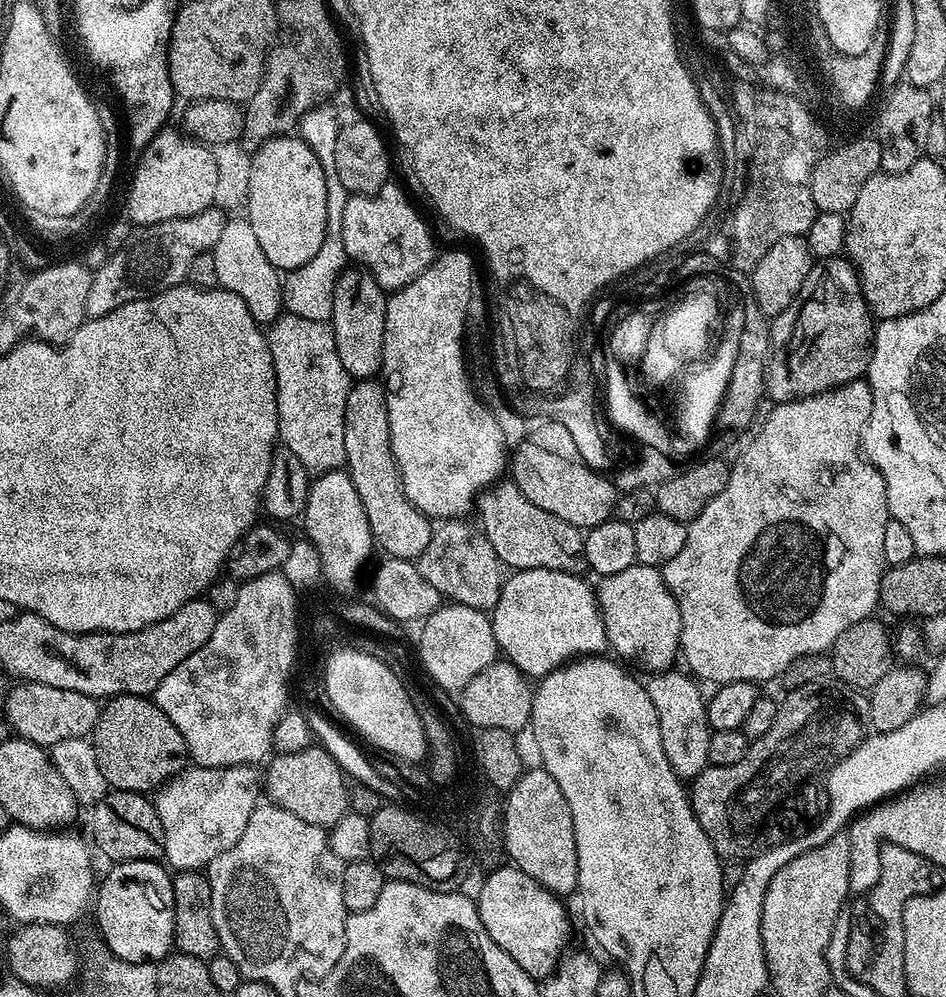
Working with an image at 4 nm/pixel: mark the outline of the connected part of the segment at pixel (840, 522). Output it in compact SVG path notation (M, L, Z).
M861 378L851 380L848 384L843 384L837 388L831 388L825 392L819 392L813 396L807 396L801 400L786 400L775 405L776 409L769 414L764 420L764 425L760 429L755 429L756 437L745 446L740 452L740 457L736 461L731 461L728 469L728 481L722 490L722 494L718 494L710 501L705 508L694 517L688 524L688 533L686 534L686 546L682 546L682 550L678 550L678 554L674 554L674 558L670 558L670 562L666 562L663 566L664 581L670 590L670 594L674 594L674 598L678 602L678 610L680 611L680 652L682 660L685 660L687 671L691 673L697 681L705 682L709 680L712 686L729 684L730 682L742 682L743 680L751 680L753 682L761 682L760 680L772 680L783 677L786 666L790 666L790 662L794 662L794 658L802 658L811 652L821 654L827 653L833 642L838 638L838 634L842 634L842 630L846 630L850 626L854 626L854 622L862 622L869 619L873 615L872 612L878 608L880 604L880 580L886 571L886 563L883 556L883 543L885 541L886 524L890 519L888 511L888 499L886 498L886 482L873 464L869 464L862 451L862 433L864 425L870 418L870 410L872 409L872 391L868 385L867 379Z

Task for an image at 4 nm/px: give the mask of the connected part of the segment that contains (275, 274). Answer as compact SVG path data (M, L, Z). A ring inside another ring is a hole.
M229 219L222 230L218 242L213 245L214 260L217 263L219 285L238 294L244 302L251 316L262 326L269 325L281 315L283 307L282 278L279 271L273 266L262 246L255 237L253 227L247 219Z

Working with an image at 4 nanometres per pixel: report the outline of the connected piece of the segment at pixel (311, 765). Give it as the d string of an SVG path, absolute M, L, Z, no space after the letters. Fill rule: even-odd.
M313 746L298 750L298 754L276 754L267 764L268 773L266 770L262 776L262 788L266 796L268 794L267 799L290 810L290 814L298 814L302 822L327 829L350 811L349 781L336 759L324 748Z

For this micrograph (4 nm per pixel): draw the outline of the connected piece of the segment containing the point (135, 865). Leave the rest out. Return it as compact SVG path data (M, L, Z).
M122 860L111 865L112 868L104 876L104 881L99 881L94 892L94 908L96 904L96 922L100 926L100 934L104 938L104 944L112 951L111 955L118 960L124 960L128 964L151 964L164 959L173 951L176 943L176 923L174 922L174 890L172 889L172 876L169 869L163 863L155 860Z

